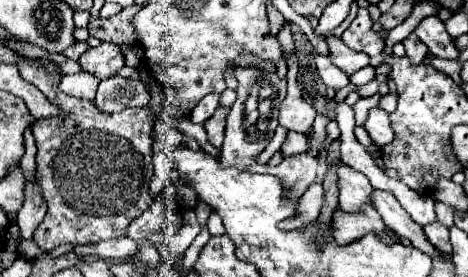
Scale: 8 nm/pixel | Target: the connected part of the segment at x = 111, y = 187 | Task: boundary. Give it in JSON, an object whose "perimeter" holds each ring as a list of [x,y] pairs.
{"perimeter":[[[20,62],[20,76],[40,88],[40,92],[62,110],[62,118],[40,118],[32,126],[36,140],[36,182],[46,200],[48,212],[34,242],[42,250],[60,244],[98,244],[128,234],[134,218],[146,212],[154,198],[150,194],[152,168],[152,128],[150,108],[126,108],[106,114],[96,102],[66,96],[58,90],[58,74],[48,74],[40,64]]]}

